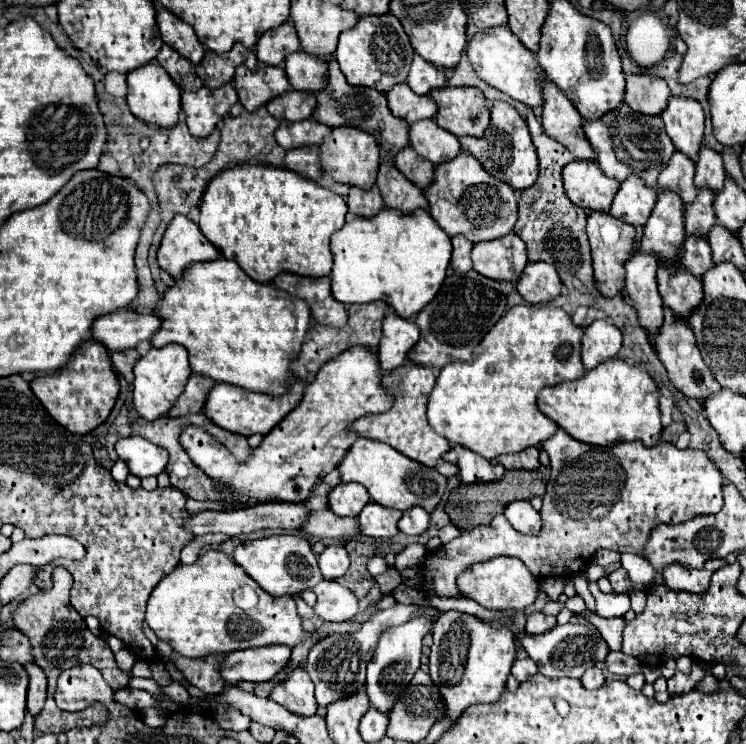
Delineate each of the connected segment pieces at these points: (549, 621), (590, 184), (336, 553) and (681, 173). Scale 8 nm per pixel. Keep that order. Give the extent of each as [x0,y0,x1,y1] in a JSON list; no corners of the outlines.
[[526,612,556,636],[562,160,620,210],[318,546,350,580],[658,152,696,202]]

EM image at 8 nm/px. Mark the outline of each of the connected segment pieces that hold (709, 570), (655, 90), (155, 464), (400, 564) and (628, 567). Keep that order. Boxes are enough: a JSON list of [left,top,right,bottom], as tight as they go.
[[662,560,726,592],[624,74,670,114],[116,436,168,478],[394,544,426,572],[622,554,656,590]]

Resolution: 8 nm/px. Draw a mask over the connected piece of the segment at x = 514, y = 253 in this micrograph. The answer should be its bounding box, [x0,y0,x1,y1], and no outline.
[472,232,528,282]

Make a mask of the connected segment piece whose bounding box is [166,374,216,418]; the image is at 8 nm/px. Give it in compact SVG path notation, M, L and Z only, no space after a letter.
M192 374L188 378L188 384L184 388L184 392L180 394L180 398L176 400L176 404L168 410L168 418L178 418L178 416L190 416L190 414L198 414L202 410L202 404L206 400L206 394L212 390L216 382L212 382L212 378L204 378L198 374Z

